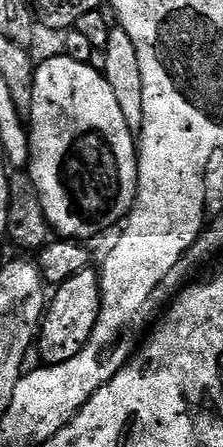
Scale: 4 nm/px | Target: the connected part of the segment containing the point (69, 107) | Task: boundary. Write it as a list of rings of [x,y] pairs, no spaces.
[[[64,56],[56,57],[47,59],[42,66],[40,63],[33,75],[33,107],[27,115],[27,129],[29,131],[29,143],[31,144],[27,173],[39,192],[43,212],[47,216],[49,225],[53,228],[54,235],[74,240],[90,240],[89,238],[95,237],[96,234],[111,229],[113,225],[116,227],[133,208],[133,198],[137,195],[137,142],[135,141],[135,131],[127,124],[127,120],[123,120],[123,111],[119,109],[119,103],[115,100],[115,92],[112,91],[111,84],[107,84],[104,73],[98,67],[96,70],[96,65],[71,60]]]

